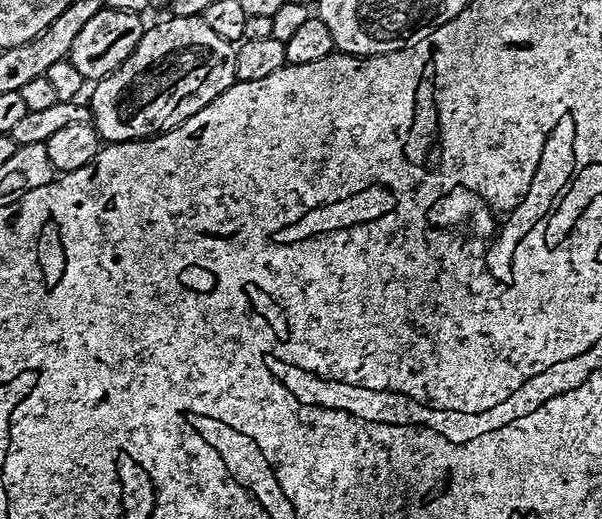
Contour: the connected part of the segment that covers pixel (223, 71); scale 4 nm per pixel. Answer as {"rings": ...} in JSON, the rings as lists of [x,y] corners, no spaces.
{"rings":[[[171,16],[169,20],[162,21],[151,29],[149,26],[130,58],[112,76],[103,77],[93,86],[94,94],[88,98],[90,116],[94,130],[103,142],[140,141],[167,133],[169,129],[175,129],[192,115],[196,115],[196,111],[208,107],[212,99],[234,85],[237,48],[231,42],[220,39],[220,35],[216,35],[216,31],[212,31],[212,27],[208,27],[208,23],[204,23],[201,17]]]}

